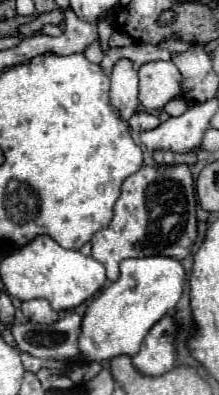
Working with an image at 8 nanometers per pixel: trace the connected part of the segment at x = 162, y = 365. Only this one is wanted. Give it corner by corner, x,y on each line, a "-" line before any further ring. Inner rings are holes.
161,318
145,336
141,350
131,358
133,366
145,376
161,376
175,366
175,320

